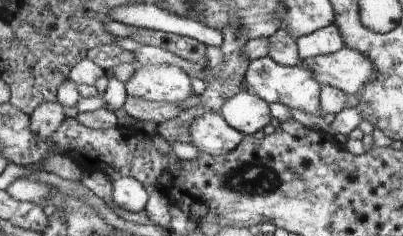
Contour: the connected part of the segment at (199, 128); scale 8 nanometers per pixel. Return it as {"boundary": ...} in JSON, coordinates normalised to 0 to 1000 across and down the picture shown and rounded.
{"boundary":[[[538,470],[489,496],[467,564],[476,614],[529,661],[573,648],[608,589],[608,572],[573,538]]]}

